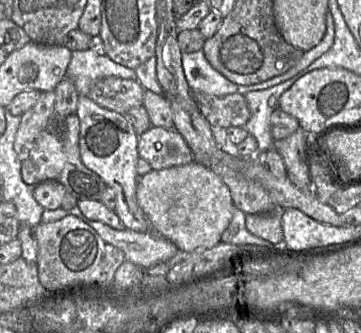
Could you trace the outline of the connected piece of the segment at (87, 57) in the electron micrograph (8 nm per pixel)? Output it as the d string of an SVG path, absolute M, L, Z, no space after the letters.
M91 49L72 52L65 77L74 83L79 96L88 96L93 83L109 76L137 80L135 69L114 62L107 55L98 55Z

